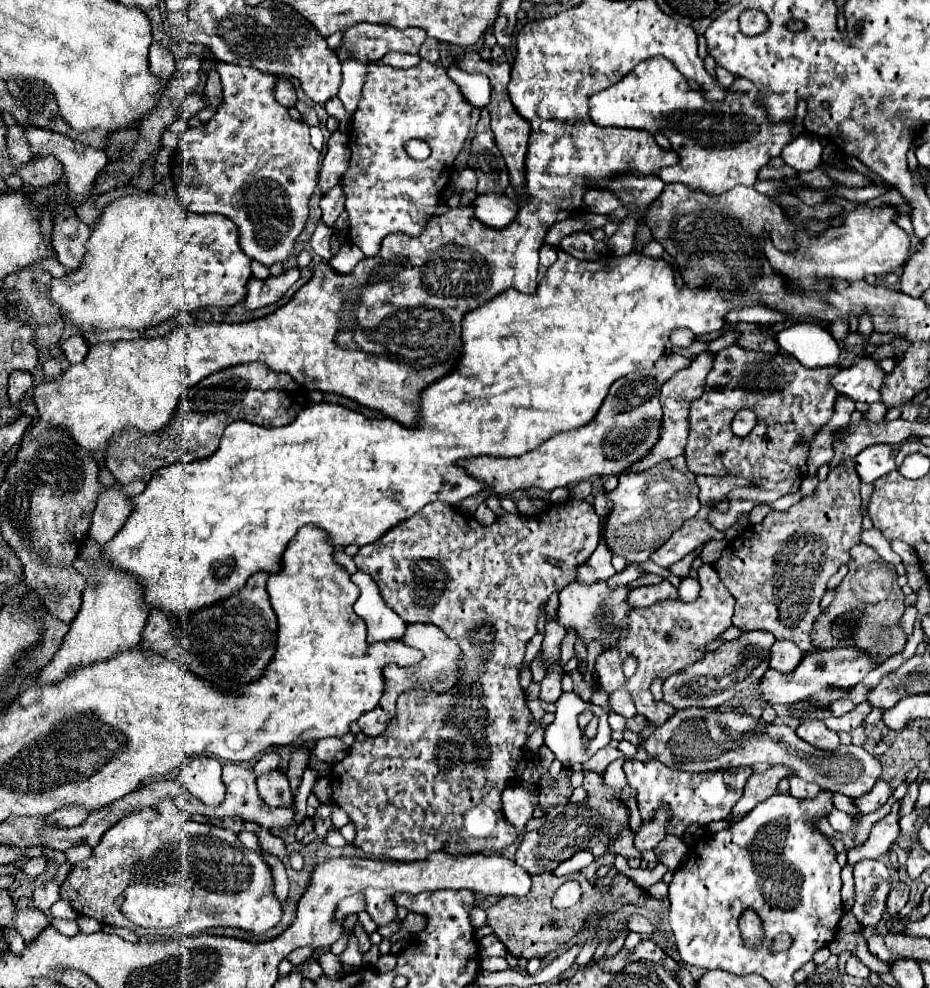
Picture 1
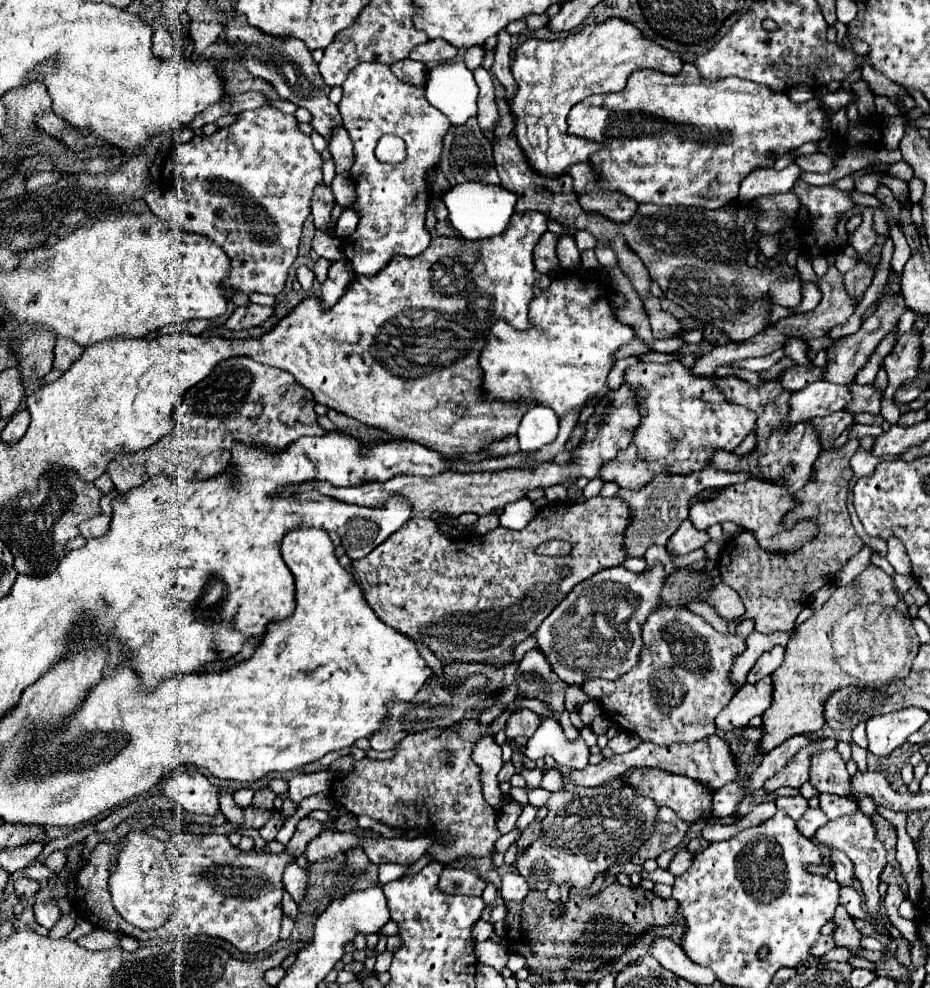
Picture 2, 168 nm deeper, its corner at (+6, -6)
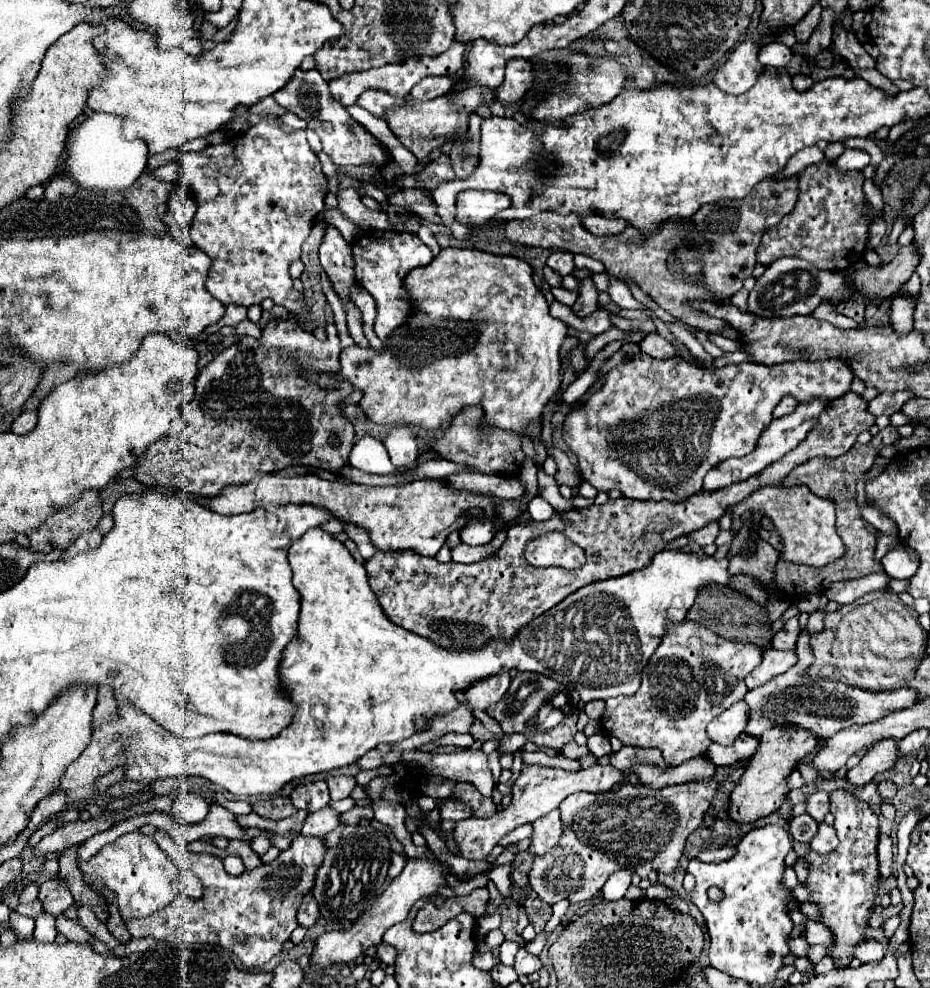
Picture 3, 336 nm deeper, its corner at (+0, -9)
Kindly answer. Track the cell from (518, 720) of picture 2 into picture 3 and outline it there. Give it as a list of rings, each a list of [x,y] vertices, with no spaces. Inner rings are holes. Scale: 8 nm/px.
[[[509,734],[509,736],[503,736],[499,740],[497,750],[503,752],[503,754],[505,752],[517,752],[517,750],[521,750],[525,746],[525,742],[527,742],[527,738],[523,734]]]

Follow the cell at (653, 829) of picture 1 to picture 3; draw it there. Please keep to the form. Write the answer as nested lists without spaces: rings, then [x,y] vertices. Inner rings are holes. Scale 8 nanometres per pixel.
[[[629,870],[615,872],[613,876],[609,876],[605,886],[601,888],[603,900],[619,900],[619,898],[623,898],[629,884],[631,884],[631,872]]]

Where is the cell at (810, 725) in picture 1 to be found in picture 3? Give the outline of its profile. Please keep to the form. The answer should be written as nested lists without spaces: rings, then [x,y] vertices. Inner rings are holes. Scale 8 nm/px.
[[[835,790],[835,792],[831,792],[831,808],[829,808],[829,812],[835,816],[835,824],[833,824],[833,828],[835,828],[835,832],[837,832],[837,838],[839,838],[839,846],[837,846],[837,850],[833,850],[833,854],[817,854],[817,852],[813,852],[813,850],[807,850],[805,852],[805,858],[801,856],[801,860],[805,862],[805,866],[807,866],[807,870],[809,870],[809,876],[807,876],[807,892],[809,892],[809,902],[813,902],[813,904],[817,904],[817,910],[819,910],[819,922],[823,924],[823,926],[827,926],[829,928],[829,932],[833,934],[833,946],[827,946],[827,956],[831,956],[833,958],[833,962],[835,962],[835,968],[847,968],[849,966],[849,962],[853,960],[853,948],[859,944],[859,942],[863,942],[863,934],[865,934],[865,928],[867,928],[867,922],[869,922],[869,918],[871,918],[871,908],[875,906],[875,896],[877,896],[877,890],[879,890],[879,866],[877,866],[877,838],[879,838],[879,816],[877,814],[873,814],[873,810],[869,808],[869,804],[867,806],[855,806],[855,802],[857,802],[857,798],[851,794],[851,792],[847,792],[847,790]]]

